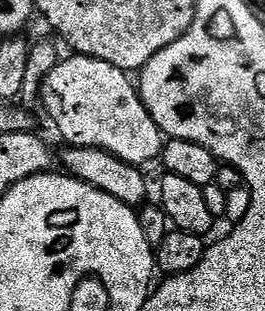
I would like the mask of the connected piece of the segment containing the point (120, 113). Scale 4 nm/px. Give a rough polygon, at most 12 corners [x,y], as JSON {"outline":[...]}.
{"outline":[[61,59],[41,90],[68,146],[146,166],[163,155],[129,73]]}

